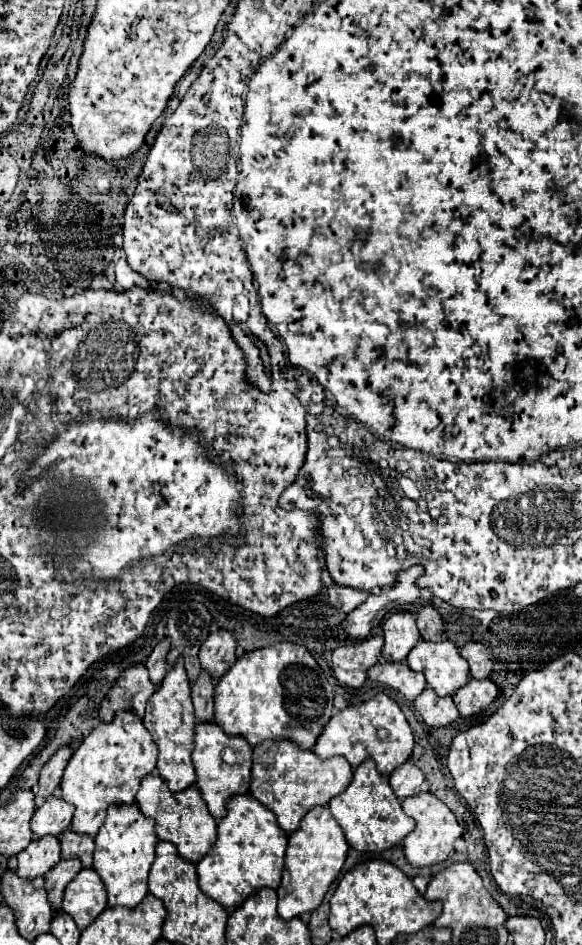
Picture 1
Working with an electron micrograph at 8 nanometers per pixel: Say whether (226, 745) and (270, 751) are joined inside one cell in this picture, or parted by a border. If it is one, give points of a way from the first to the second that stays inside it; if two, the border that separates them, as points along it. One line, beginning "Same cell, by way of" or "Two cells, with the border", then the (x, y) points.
Two cells, with the border (249, 793), (250, 784), (252, 781), (251, 771), (253, 766), (253, 747)

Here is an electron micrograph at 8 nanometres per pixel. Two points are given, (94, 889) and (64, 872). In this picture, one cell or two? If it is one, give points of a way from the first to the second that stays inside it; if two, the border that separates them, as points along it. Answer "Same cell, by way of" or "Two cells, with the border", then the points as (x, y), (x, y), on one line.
Two cells, with the border (65, 913), (63, 909), (63, 899), (66, 888), (68, 887), (68, 884), (72, 882), (72, 880), (80, 873), (80, 870), (82, 869)

